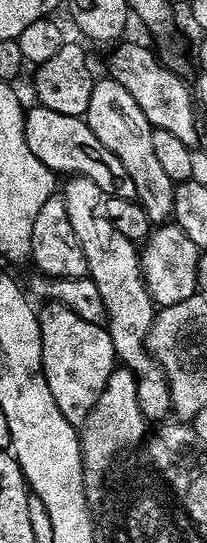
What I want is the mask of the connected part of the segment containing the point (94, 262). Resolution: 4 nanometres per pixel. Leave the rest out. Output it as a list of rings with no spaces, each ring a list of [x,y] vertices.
[[[73,176],[66,181],[68,184],[61,188],[61,195],[65,202],[65,210],[69,214],[69,226],[73,226],[73,234],[77,234],[77,242],[85,254],[87,263],[87,276],[97,286],[97,294],[101,296],[105,313],[105,327],[107,333],[113,338],[113,346],[118,363],[129,369],[135,375],[138,383],[137,396],[139,408],[148,421],[163,420],[172,415],[171,388],[167,384],[167,375],[163,373],[162,366],[155,361],[154,356],[147,351],[146,338],[155,321],[157,311],[151,296],[147,293],[147,285],[143,282],[143,269],[139,267],[139,252],[136,241],[125,238],[113,227],[113,222],[105,218],[105,197],[101,186],[97,182],[89,182],[84,176]]]

